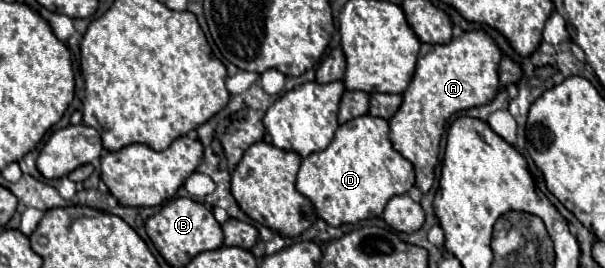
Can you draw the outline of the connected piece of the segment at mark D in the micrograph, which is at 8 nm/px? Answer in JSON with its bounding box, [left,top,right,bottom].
[296,115,414,225]

